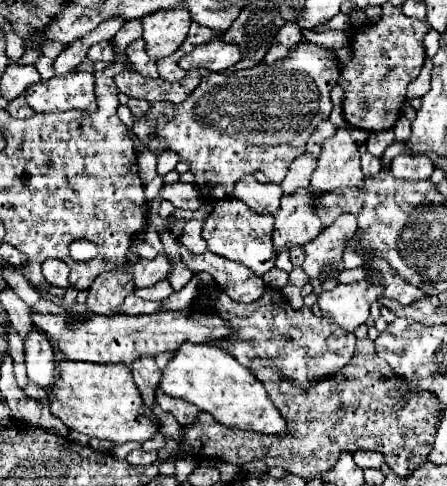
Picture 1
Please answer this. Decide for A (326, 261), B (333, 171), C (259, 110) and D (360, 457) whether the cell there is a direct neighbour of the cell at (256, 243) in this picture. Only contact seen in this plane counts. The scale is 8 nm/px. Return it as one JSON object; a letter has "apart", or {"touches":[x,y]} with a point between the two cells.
{"A":"apart","B":"apart","C":{"touches":[222,198]},"D":"apart"}

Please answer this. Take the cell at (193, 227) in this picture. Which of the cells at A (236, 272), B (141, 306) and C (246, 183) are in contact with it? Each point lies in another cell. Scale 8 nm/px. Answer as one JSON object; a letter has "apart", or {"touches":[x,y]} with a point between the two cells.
{"A":{"touches":[190,252]},"B":"apart","C":"apart"}

